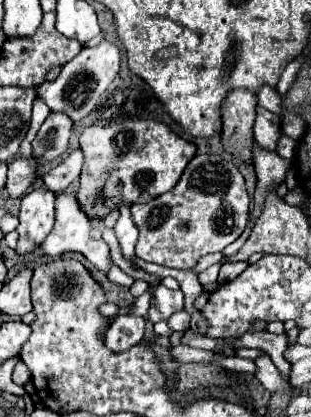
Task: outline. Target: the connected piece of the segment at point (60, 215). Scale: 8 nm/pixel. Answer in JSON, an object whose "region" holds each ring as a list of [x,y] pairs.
{"region":[[[59,193],[57,195],[57,217],[55,227],[43,243],[43,251],[51,257],[63,253],[79,253],[89,259],[101,273],[109,273],[111,269],[111,255],[109,245],[101,239],[95,241],[89,235],[91,223],[79,211],[77,199],[73,195]]]}

